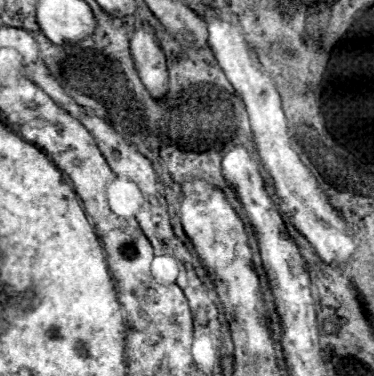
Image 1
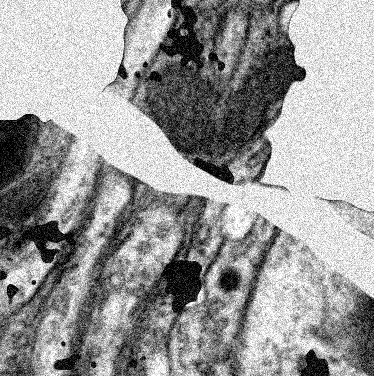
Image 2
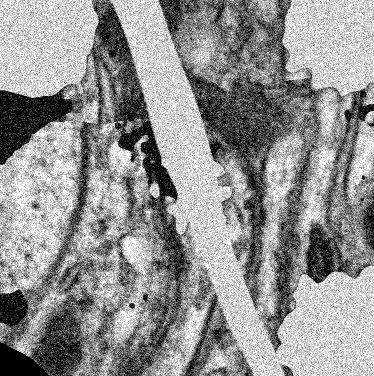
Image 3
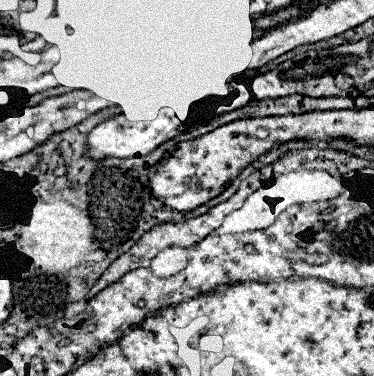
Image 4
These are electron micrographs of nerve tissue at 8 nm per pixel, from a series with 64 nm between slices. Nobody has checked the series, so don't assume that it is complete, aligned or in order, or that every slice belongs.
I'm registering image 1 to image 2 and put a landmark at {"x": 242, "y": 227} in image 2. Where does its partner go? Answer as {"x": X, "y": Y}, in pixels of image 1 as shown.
{"x": 117, "y": 203}

